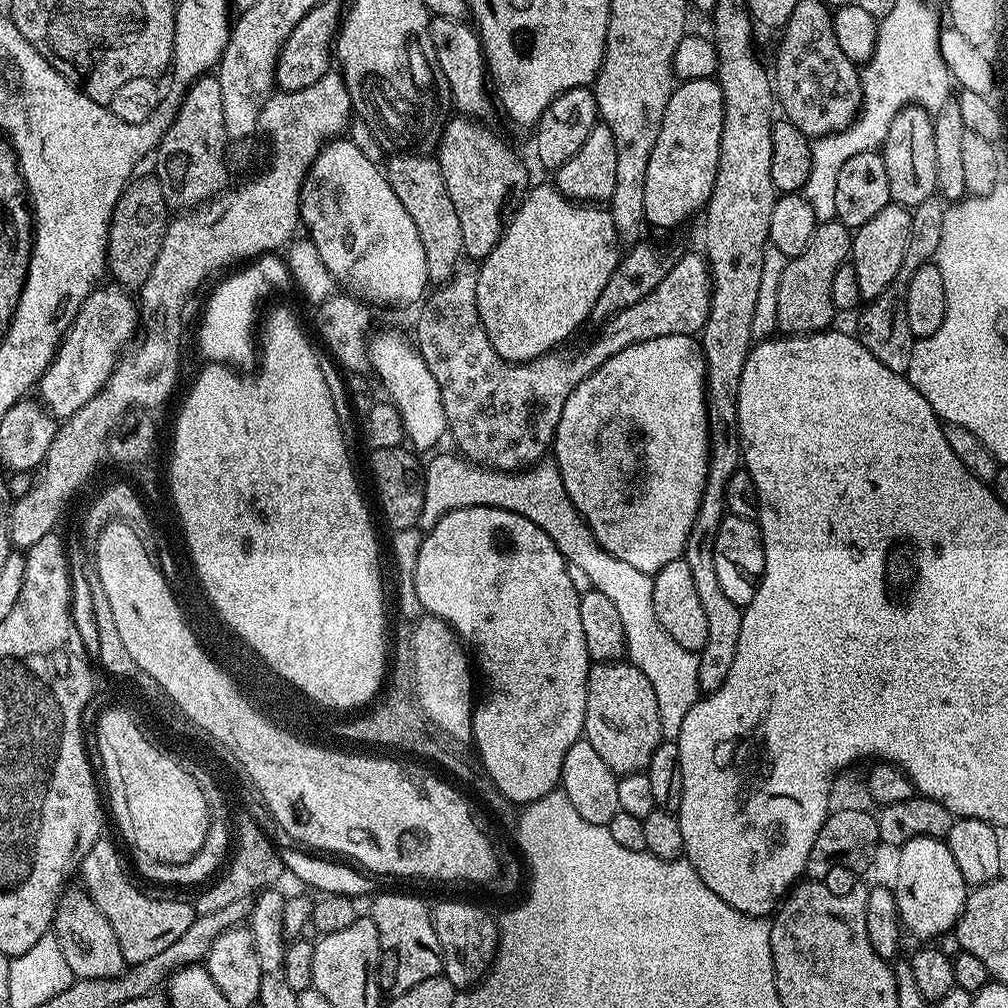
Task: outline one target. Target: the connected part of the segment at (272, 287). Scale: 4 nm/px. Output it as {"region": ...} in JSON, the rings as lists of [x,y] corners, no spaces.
{"region":[[[264,253],[249,259],[222,279],[224,280],[215,286],[206,302],[198,330],[198,348],[205,361],[241,366],[256,352],[252,332],[260,301],[270,294],[290,288],[291,276],[288,263],[281,255]]]}

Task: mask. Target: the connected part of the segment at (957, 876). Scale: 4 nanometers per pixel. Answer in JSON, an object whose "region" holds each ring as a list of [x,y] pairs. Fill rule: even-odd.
{"region":[[[923,836],[906,842],[898,849],[896,860],[896,884],[894,891],[898,902],[901,925],[908,928],[920,942],[932,942],[935,936],[944,936],[955,929],[964,912],[964,903],[970,885],[962,878],[954,854],[947,843],[935,836]]]}

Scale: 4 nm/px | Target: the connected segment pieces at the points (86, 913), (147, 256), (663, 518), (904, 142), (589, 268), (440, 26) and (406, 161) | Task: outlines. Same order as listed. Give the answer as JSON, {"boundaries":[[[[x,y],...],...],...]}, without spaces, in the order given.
{"boundaries":[[[[75,887],[61,891],[60,897],[56,901],[56,915],[52,917],[51,931],[62,946],[66,966],[70,966],[75,979],[114,978],[126,968],[122,958],[122,946],[118,946],[114,926],[110,926],[110,922],[106,922],[106,914],[102,914],[102,910],[98,910],[98,906],[94,906],[94,902],[88,897],[83,887]]],[[[137,175],[128,181],[112,211],[112,221],[108,227],[107,271],[111,279],[125,290],[139,290],[158,258],[162,238],[168,229],[170,205],[162,194],[162,186],[155,175]]],[[[667,336],[666,338],[650,338],[646,342],[638,342],[626,346],[626,350],[618,350],[598,370],[594,370],[566,398],[566,406],[562,406],[562,418],[558,418],[556,438],[554,441],[554,463],[560,471],[562,482],[566,486],[566,494],[570,502],[579,510],[581,518],[588,523],[594,538],[614,558],[622,558],[629,566],[643,572],[655,573],[666,566],[666,562],[681,559],[686,546],[686,538],[690,534],[690,526],[694,526],[694,514],[698,514],[700,499],[706,486],[708,473],[708,411],[704,401],[704,353],[700,345],[690,336]]],[[[908,105],[895,116],[880,147],[883,162],[886,165],[891,201],[909,210],[937,195],[932,121],[933,117],[926,109]]],[[[551,183],[540,184],[537,188],[535,186],[529,187],[519,203],[515,205],[510,219],[505,223],[504,233],[500,235],[500,241],[494,246],[494,250],[489,256],[479,261],[476,272],[476,305],[480,315],[480,325],[490,338],[490,346],[494,346],[496,353],[503,360],[507,360],[509,364],[527,364],[529,360],[536,360],[539,356],[544,356],[557,346],[563,345],[567,341],[564,339],[574,335],[579,330],[580,323],[591,317],[594,302],[598,302],[598,294],[602,294],[602,286],[606,286],[606,282],[610,282],[610,274],[619,264],[621,255],[622,248],[618,243],[614,218],[607,207],[569,200]]],[[[432,16],[428,22],[430,42],[434,42],[440,69],[442,74],[446,74],[451,103],[456,103],[455,111],[477,122],[484,122],[492,108],[494,112],[494,100],[490,95],[490,81],[486,75],[479,35],[464,23],[463,19],[447,20],[444,16]]],[[[400,154],[386,164],[386,175],[394,194],[398,194],[398,202],[406,206],[406,214],[414,218],[414,226],[418,226],[418,238],[422,238],[422,250],[426,250],[426,274],[433,285],[439,286],[451,280],[457,271],[456,263],[462,260],[462,226],[458,226],[458,214],[454,211],[454,202],[450,202],[450,194],[446,194],[446,182],[442,178],[440,164],[428,154]]]]}

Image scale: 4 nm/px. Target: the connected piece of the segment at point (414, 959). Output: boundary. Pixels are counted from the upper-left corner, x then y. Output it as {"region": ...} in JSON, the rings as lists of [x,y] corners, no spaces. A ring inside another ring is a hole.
{"region":[[[384,892],[381,896],[375,896],[371,897],[370,915],[380,939],[382,967],[378,975],[381,989],[389,997],[394,997],[410,990],[410,986],[418,986],[418,982],[426,982],[426,978],[441,975],[444,963],[429,905],[424,905],[416,896],[403,896],[400,892]]]}

